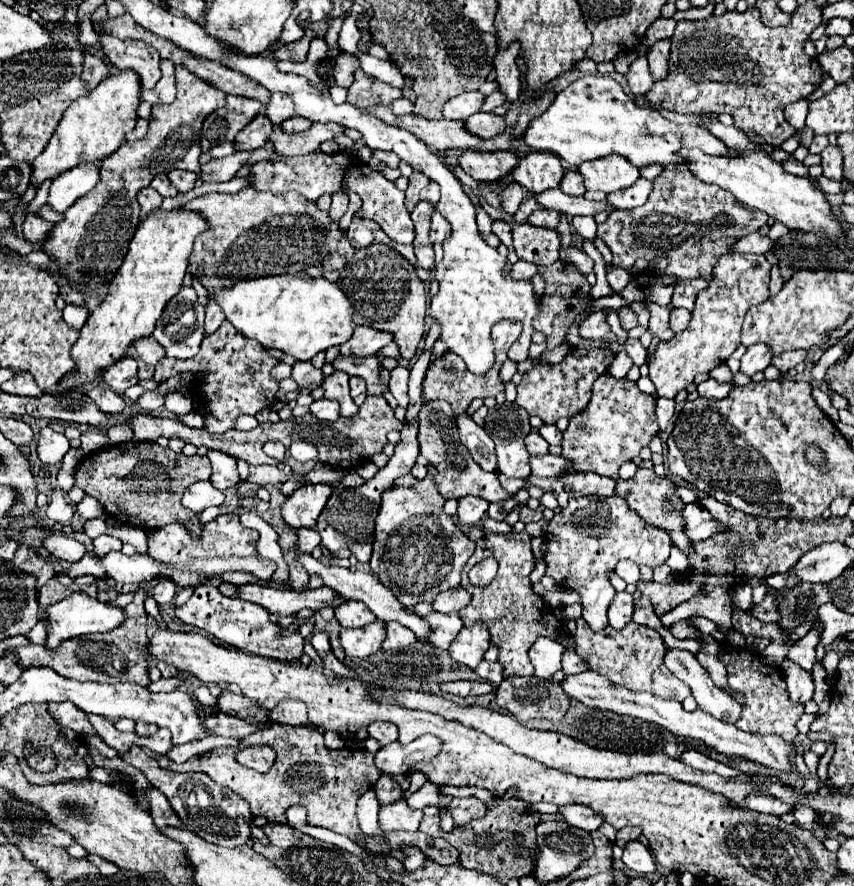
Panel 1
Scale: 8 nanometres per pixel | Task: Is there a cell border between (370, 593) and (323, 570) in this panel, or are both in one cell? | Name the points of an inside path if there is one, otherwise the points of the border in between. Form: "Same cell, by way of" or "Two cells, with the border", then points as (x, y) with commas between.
Same cell, by way of (367, 589)

